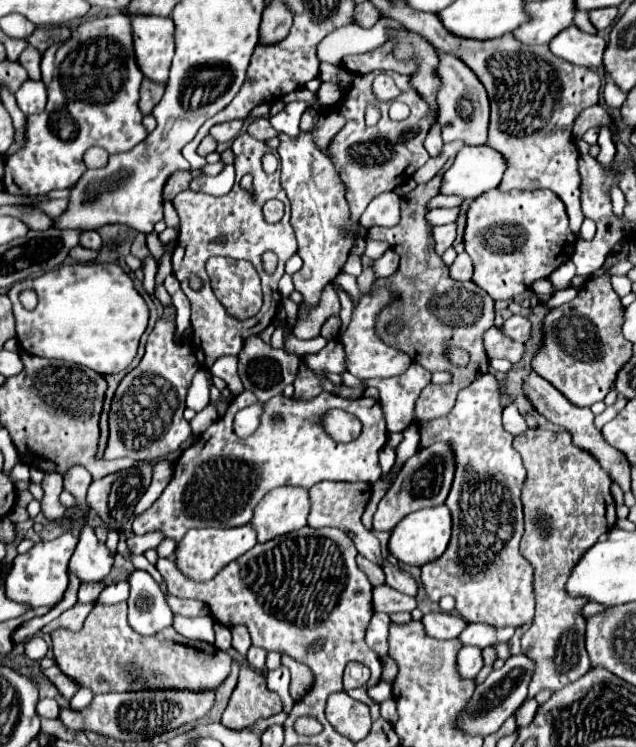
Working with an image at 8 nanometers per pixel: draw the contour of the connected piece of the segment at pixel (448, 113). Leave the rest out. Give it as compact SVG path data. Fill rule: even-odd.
M439 52L439 58L441 58L439 76L443 80L443 92L439 94L439 106L441 106L439 122L443 126L443 142L461 140L467 146L487 144L487 132L489 132L487 90L461 60L455 60L455 56L447 56L441 52Z

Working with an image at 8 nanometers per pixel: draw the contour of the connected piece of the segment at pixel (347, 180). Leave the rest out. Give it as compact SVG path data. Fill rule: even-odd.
M367 72L363 76L355 76L351 82L351 88L337 102L335 110L345 118L345 126L331 138L331 142L325 150L325 154L331 158L337 174L339 174L341 182L345 184L345 198L347 198L347 204L351 210L351 222L359 222L359 216L363 214L363 210L375 196L401 186L429 158L427 150L423 148L423 140L431 128L431 120L433 120L431 110L419 98L419 94L411 88L407 76L397 74L397 72L383 72L395 80L397 88L401 88L399 100L411 108L411 114L407 120L393 122L387 114L389 104L377 104L373 98L371 82L373 82L375 74L379 74L379 72ZM369 104L377 104L381 110L381 118L379 118L377 126L371 126L371 128L365 126L365 110Z

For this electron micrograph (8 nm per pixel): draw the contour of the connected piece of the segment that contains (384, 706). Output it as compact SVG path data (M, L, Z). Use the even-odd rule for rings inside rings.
M393 698L381 702L381 716L383 716L387 722L395 724L395 720L397 720L397 710L395 710L395 700L393 700Z

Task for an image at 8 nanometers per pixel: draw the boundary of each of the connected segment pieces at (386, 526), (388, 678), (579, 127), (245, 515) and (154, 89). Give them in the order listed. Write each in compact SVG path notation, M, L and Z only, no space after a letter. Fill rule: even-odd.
M439 442L429 448L417 450L417 454L405 462L397 480L387 490L387 494L381 498L377 512L373 514L373 530L391 532L399 524L399 520L405 518L407 514L421 510L421 508L443 504L449 494L453 476L455 476L455 452L449 442Z
M383 656L383 658L381 658L381 664L383 664L383 676L381 676L381 680L387 682L387 684L393 684L395 678L397 678L395 660L391 660L391 656Z
M599 104L597 106L591 106L587 110L583 110L577 118L573 126L573 136L576 139L580 139L583 134L590 128L597 128L597 126L611 126L611 116L605 108L601 108Z
M243 390L239 396L235 396L235 400L229 404L227 412L213 422L195 444L191 444L187 450L181 452L181 456L175 460L173 464L173 478L167 484L167 488L163 490L163 494L159 496L159 500L143 514L139 514L133 520L133 532L135 534L147 534L147 532L163 532L165 538L171 540L181 540L185 536L187 530L191 528L233 528L233 526L245 526L251 520L251 512L255 508L255 504L271 490L271 488L279 488L279 486L301 486L301 488L311 488L313 484L321 482L321 480L341 480L341 482L369 482L375 484L377 480L381 480L383 472L381 472L381 464L379 464L379 450L385 446L387 440L387 430L383 424L383 410L381 404L373 398L341 398L335 396L331 392L321 392L317 398L309 400L309 402L299 402L293 398L285 398L285 396L275 396L269 402L263 404L263 416L261 416L261 424L259 428L249 436L249 438L239 438L233 432L233 416L245 408L255 404L257 398L253 392ZM329 408L341 408L345 412L355 414L361 424L363 430L359 434L359 438L343 444L343 442L335 442L331 440L317 424L315 420L327 412ZM273 416L283 416L281 422L275 422Z
M143 80L141 84L141 100L139 100L139 110L143 112L143 116L151 114L155 104L161 100L165 86L159 84L151 84L151 80Z

